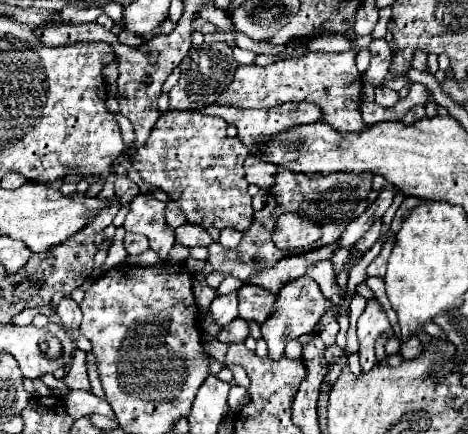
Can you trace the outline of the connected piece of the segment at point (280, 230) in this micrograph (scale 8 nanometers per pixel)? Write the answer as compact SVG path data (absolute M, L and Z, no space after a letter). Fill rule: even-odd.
M284 213L282 217L278 217L276 227L272 231L272 241L282 251L310 249L320 237L320 227L310 219L300 217L298 213Z

